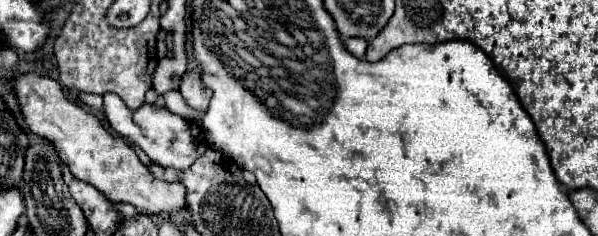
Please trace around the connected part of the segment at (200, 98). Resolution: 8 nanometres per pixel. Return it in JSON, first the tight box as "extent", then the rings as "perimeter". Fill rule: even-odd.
{"extent":[180,66,212,110],"perimeter":[[[194,66],[192,70],[188,70],[182,76],[182,86],[180,86],[180,94],[184,96],[186,104],[196,108],[196,110],[206,110],[212,98],[212,92],[202,84],[200,80],[202,70],[198,66]]]}

